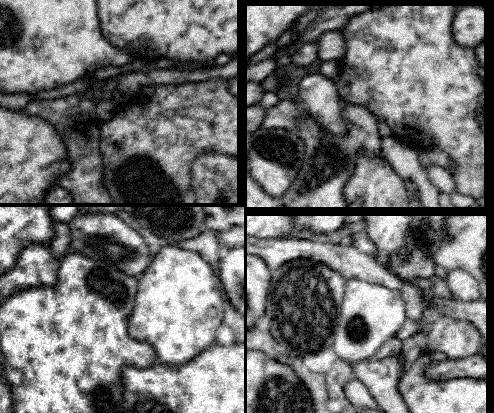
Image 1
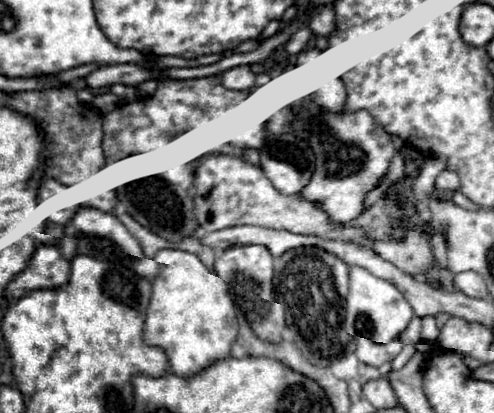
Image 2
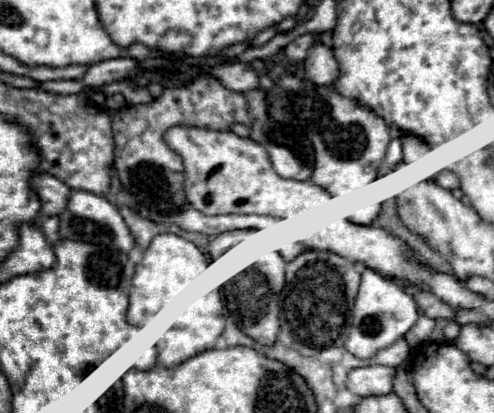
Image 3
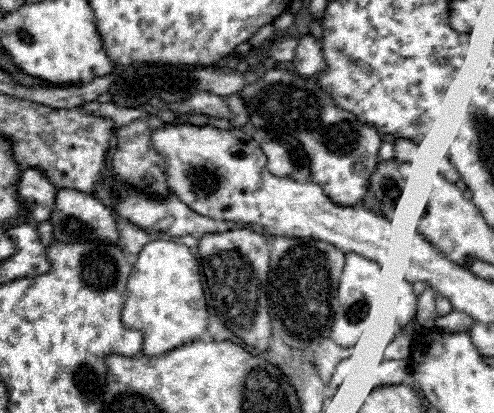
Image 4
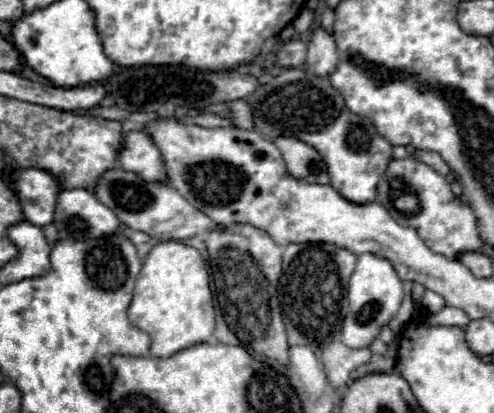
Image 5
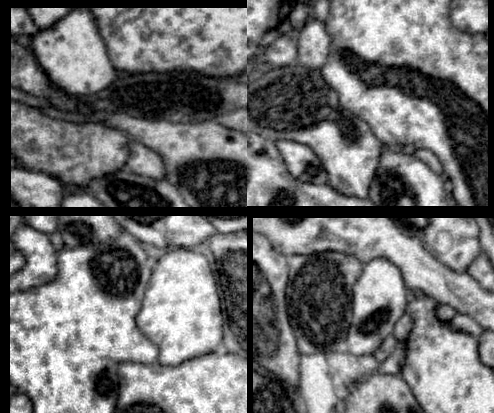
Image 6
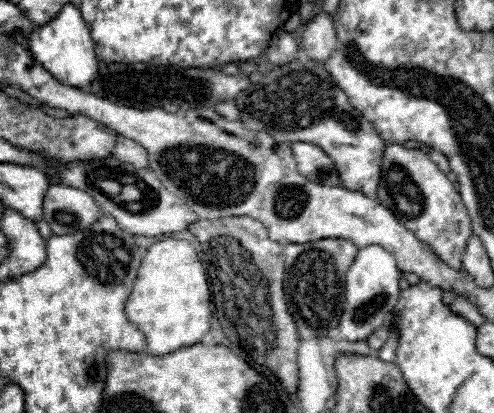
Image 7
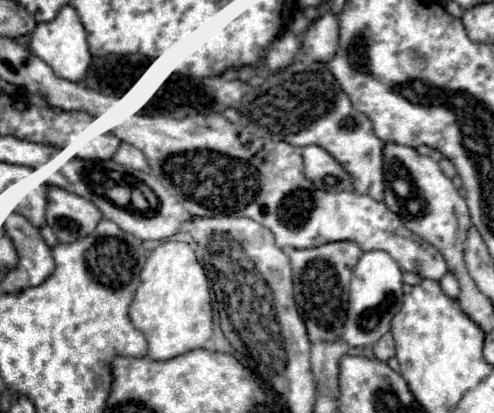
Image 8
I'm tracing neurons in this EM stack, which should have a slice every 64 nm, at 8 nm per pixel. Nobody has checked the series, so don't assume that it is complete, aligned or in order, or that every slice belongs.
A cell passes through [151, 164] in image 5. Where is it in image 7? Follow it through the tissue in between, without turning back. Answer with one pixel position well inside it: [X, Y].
[127, 151]

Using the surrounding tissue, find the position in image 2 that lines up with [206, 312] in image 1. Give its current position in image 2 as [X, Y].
[222, 323]

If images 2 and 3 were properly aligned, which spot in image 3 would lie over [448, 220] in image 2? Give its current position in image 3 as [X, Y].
[457, 224]

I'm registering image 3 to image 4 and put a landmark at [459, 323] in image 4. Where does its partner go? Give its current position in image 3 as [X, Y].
[456, 332]

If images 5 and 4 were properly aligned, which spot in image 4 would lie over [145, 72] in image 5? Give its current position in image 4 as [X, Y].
[134, 68]

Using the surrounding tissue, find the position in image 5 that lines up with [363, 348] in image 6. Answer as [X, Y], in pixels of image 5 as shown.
[358, 337]

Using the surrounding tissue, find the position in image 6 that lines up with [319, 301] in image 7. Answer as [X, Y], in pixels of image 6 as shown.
[324, 312]

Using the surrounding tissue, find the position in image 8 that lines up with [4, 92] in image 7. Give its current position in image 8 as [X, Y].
[1, 88]

